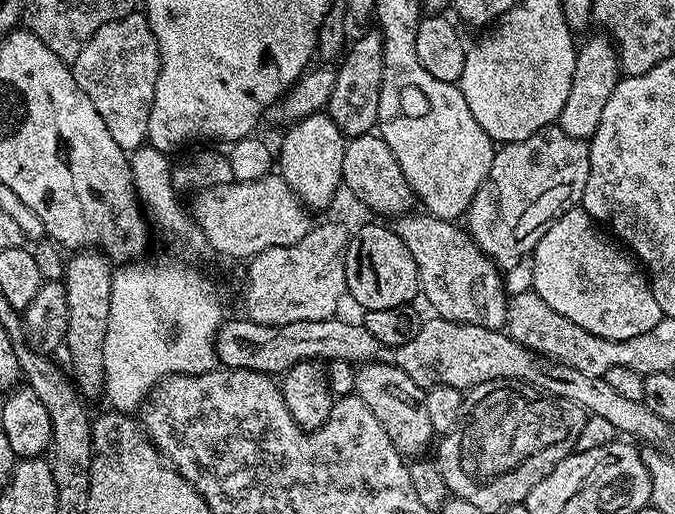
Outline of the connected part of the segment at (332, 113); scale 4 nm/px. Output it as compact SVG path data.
M369 30L351 41L350 47L345 51L336 68L334 90L330 90L330 98L326 115L332 119L334 126L340 128L340 133L346 138L359 138L367 136L378 124L378 98L382 90L382 38L379 31Z

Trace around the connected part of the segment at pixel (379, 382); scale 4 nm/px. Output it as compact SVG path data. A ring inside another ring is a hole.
M379 362L361 363L355 369L355 375L355 395L361 396L374 410L378 422L382 422L386 434L390 434L390 442L394 442L400 455L405 458L423 457L424 451L433 447L434 429L432 415L424 404L422 390L416 385L414 378L410 378L410 374L398 370L393 364Z

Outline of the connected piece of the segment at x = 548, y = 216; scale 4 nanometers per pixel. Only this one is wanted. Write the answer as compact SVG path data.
M549 126L543 128L540 132L536 132L530 138L525 140L519 140L513 144L503 145L497 151L496 157L492 160L492 165L490 166L490 174L486 179L484 179L484 185L476 191L475 196L472 198L471 204L468 205L468 211L466 213L466 231L472 235L474 242L483 251L487 252L493 260L496 261L497 265L501 269L507 270L507 268L512 268L520 259L527 257L532 251L536 249L536 243L542 238L542 234L546 234L546 230L551 226L551 224L563 214L563 212L568 212L572 208L577 207L583 201L584 191L586 190L586 178L590 178L590 154L588 153L589 141L587 139L571 136L561 129L559 126Z

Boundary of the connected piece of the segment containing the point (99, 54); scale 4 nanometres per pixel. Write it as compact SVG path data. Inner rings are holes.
M134 10L122 19L100 27L70 67L75 81L101 115L114 142L127 152L140 148L147 141L154 88L160 73L157 40L150 30L147 15Z

